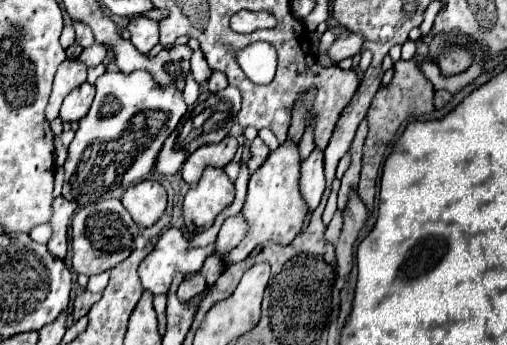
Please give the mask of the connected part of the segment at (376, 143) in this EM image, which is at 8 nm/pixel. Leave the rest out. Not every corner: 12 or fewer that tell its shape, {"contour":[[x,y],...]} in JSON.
{"contour":[[417,60],[369,106],[359,196],[371,210],[385,148],[407,118],[433,110],[433,84]]}

